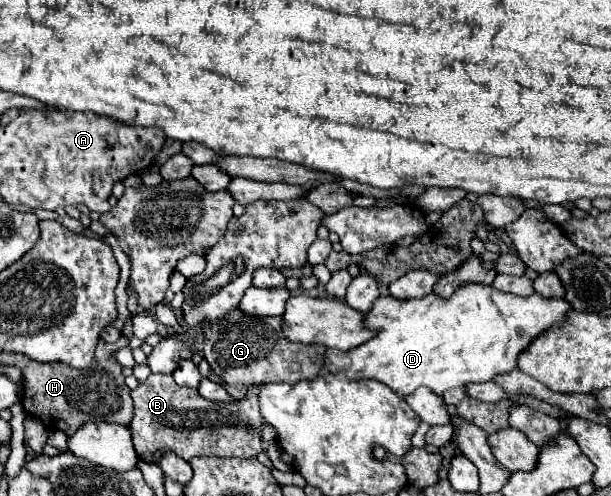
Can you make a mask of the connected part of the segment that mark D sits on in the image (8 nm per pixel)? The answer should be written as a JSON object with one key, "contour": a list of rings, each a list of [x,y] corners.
{"contour":[[[463,283],[449,299],[435,293],[409,301],[399,301],[391,295],[379,297],[373,303],[373,309],[365,315],[365,325],[369,325],[369,329],[379,329],[379,333],[351,351],[329,351],[325,357],[325,371],[339,373],[345,367],[345,375],[349,379],[377,379],[403,397],[411,395],[417,387],[429,387],[441,395],[447,389],[493,381],[497,375],[511,373],[517,367],[517,357],[521,351],[525,351],[543,331],[563,323],[569,309],[571,305],[565,299],[545,299],[539,293],[517,297],[513,293],[501,293],[499,289],[493,289],[493,285],[481,283]]]}

